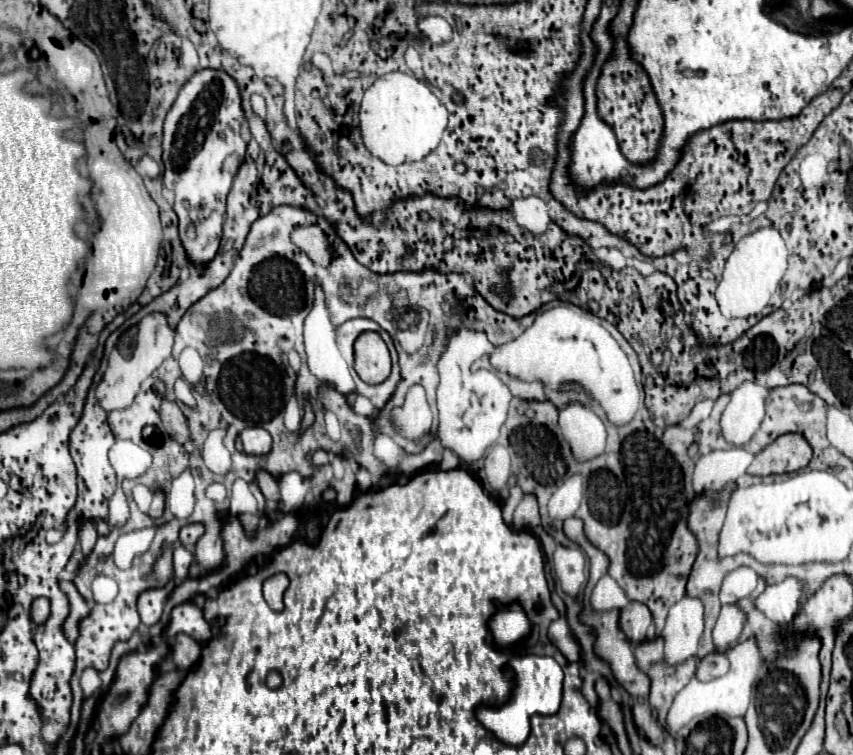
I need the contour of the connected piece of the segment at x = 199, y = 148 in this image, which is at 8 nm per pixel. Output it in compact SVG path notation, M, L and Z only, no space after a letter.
M198 70L192 74L164 120L164 186L176 196L178 234L188 260L198 270L208 266L220 246L226 196L246 152L246 142L240 136L242 122L238 84L222 70Z

